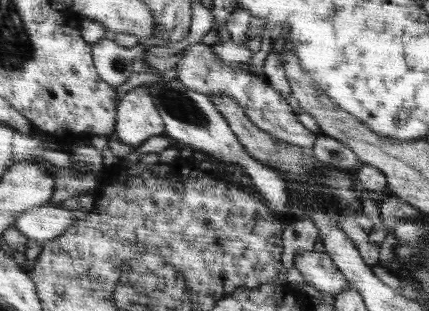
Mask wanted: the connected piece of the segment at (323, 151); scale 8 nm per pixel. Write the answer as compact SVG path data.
M322 134L313 146L314 157L325 164L331 164L340 170L355 168L360 162L351 148L332 136Z

